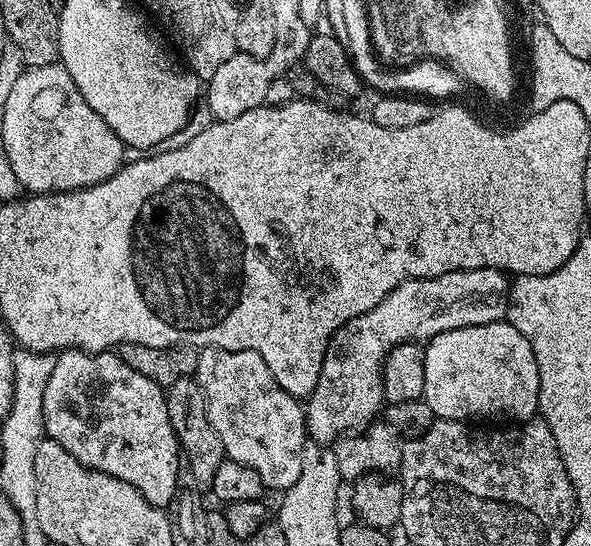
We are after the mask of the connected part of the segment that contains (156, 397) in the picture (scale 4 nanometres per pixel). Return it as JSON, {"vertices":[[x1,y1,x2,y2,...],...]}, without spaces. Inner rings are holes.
{"vertices":[[69,348,55,356,53,372,45,389,43,431,46,439,65,446,65,450,69,450,69,454,73,454,73,458,77,458,77,462,81,462,86,468,104,472,113,478,121,478,121,482,129,482,129,486,133,486,142,494,145,502,166,509,174,498,178,486,178,472,181,469,181,449,173,426,169,422,169,410,164,389,157,382,149,382,149,378,145,378,145,374,137,374,137,370,125,366,125,362,121,362,121,358,114,351,82,352,79,348]]}

